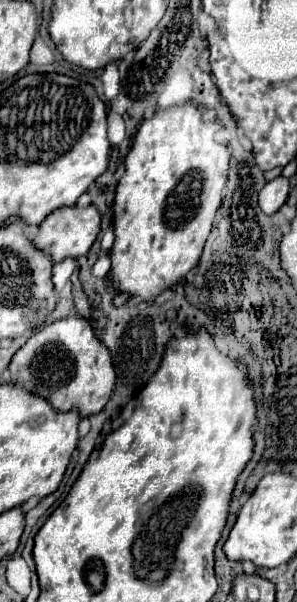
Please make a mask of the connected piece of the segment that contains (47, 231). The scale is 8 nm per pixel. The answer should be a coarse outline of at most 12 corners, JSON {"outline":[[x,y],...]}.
{"outline":[[96,205],[50,213],[34,245],[58,263],[82,257],[100,231]]}

